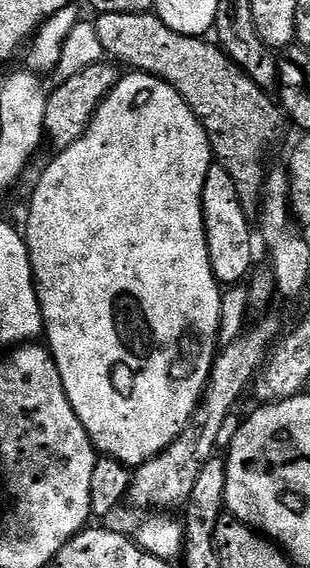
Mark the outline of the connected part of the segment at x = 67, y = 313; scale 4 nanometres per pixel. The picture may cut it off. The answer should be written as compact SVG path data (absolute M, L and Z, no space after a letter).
M131 71L126 75L103 98L86 132L67 149L59 151L54 156L55 160L43 170L42 177L34 188L34 197L30 200L30 217L26 220L26 228L24 227L24 239L30 251L34 282L38 286L44 340L60 370L68 402L72 402L72 410L76 410L76 416L80 418L80 422L84 422L91 442L101 455L110 456L127 466L137 466L153 460L168 445L174 443L185 432L202 403L214 357L220 351L218 327L223 289L212 274L206 227L202 217L204 178L208 178L212 163L208 134L204 126L200 126L196 114L192 114L192 110L184 102L184 98L180 98L178 91L168 86L168 82L150 76L147 72Z

